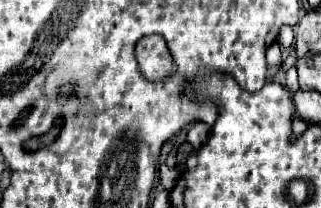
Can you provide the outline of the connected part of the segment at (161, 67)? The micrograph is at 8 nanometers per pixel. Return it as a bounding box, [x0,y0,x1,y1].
[136,36,174,82]

